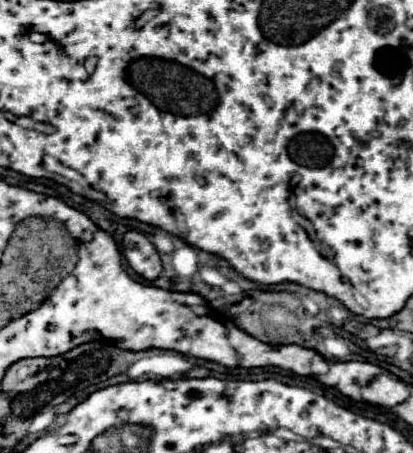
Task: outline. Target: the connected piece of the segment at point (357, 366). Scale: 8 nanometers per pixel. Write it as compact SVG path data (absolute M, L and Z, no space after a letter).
M346 361L346 363L330 363L328 373L316 375L316 379L322 385L338 389L342 395L350 397L352 401L360 401L362 387L368 385L370 377L368 373L380 373L382 369L372 367L362 361Z

